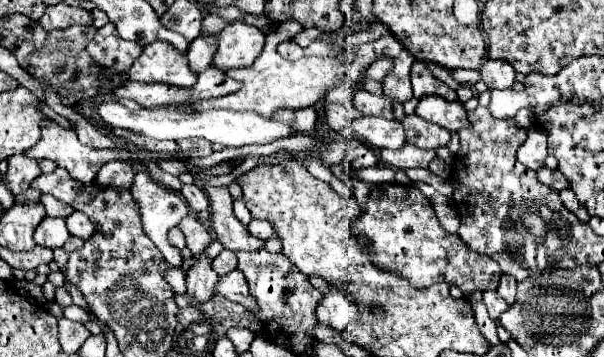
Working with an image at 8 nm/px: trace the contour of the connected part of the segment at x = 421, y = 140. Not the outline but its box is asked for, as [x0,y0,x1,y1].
[403,114,451,150]

